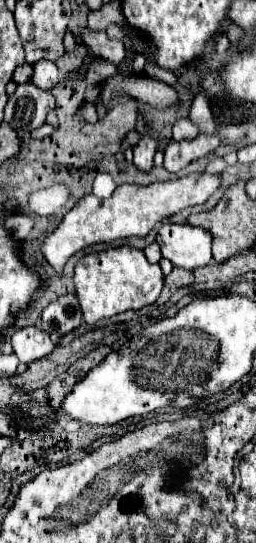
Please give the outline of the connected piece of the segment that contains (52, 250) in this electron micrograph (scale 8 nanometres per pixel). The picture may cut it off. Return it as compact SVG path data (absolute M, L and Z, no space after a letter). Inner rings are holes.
M195 172L189 176L181 176L175 180L165 182L153 182L149 186L137 186L137 184L123 184L117 186L111 198L101 200L93 194L81 198L73 210L69 210L63 218L63 222L57 226L53 234L47 236L43 242L43 256L45 260L61 274L65 262L69 256L73 256L79 250L85 250L87 246L101 244L101 242L113 242L121 238L145 238L163 218L169 218L189 206L205 204L221 186L221 174L209 174L209 172Z

